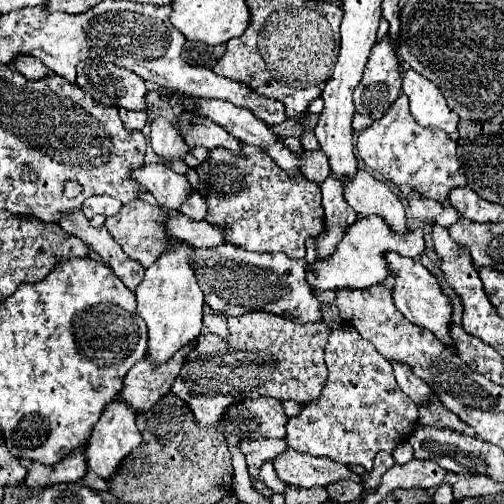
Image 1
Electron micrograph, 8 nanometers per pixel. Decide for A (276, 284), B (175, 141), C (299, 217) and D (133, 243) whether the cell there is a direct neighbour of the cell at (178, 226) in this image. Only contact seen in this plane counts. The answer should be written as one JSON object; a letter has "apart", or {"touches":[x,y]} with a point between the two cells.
{"A":{"touches":[209,247]},"B":"apart","C":{"touches":[217,227]},"D":{"touches":[165,229]}}

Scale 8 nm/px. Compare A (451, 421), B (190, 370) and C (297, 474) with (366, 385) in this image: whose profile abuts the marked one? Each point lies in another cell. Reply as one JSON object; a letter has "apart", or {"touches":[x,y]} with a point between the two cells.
{"A":{"touches":[418,415]},"B":{"touches":[327,370]},"C":{"touches":[319,456]}}

